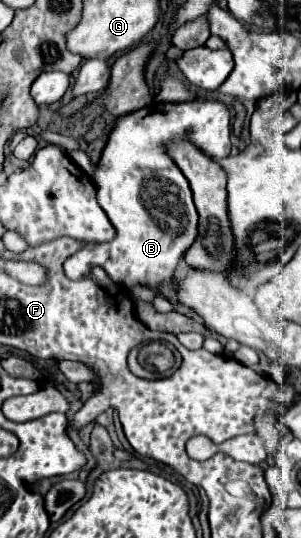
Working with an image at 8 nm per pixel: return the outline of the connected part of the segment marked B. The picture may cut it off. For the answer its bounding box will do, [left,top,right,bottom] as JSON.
[67,102,231,290]

